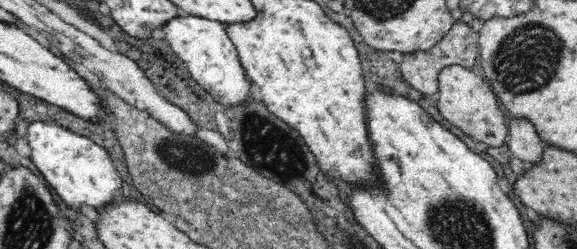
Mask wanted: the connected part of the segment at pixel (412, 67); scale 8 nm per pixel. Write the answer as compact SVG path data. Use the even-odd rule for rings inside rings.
M462 18L456 21L452 29L445 35L439 43L435 43L435 47L427 49L427 51L414 51L413 53L402 54L400 64L400 72L404 79L422 94L427 97L437 93L438 75L441 69L448 65L461 65L467 69L475 66L477 55L479 55L480 47L478 44L479 34L475 33L470 26L464 24Z

